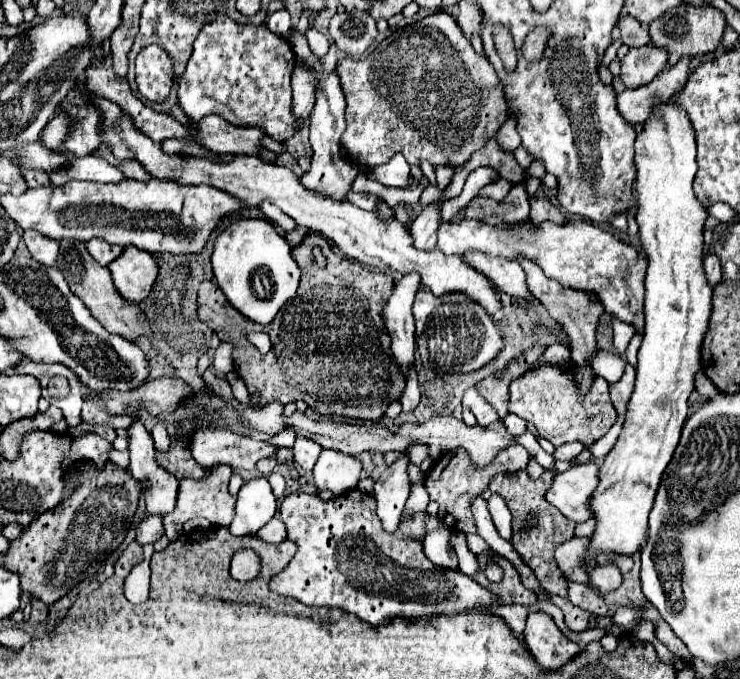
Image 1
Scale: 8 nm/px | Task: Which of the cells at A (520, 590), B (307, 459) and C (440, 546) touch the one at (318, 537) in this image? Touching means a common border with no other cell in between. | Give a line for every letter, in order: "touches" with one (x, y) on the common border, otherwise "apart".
A: touches (487, 590)
B: apart
C: touches (430, 559)

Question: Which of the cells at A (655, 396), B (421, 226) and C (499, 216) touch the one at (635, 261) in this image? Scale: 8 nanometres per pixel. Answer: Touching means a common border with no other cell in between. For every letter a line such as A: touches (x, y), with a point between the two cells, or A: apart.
A: touches (644, 290)
B: touches (437, 234)
C: touches (494, 225)

